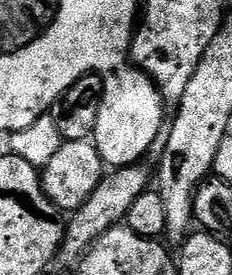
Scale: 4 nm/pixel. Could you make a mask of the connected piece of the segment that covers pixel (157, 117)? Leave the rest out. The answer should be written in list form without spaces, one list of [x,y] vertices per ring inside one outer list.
[[[122,48],[122,60],[118,60],[114,68],[101,68],[97,75],[104,80],[105,90],[92,137],[93,144],[99,150],[105,165],[111,169],[137,165],[142,160],[141,156],[154,143],[159,143],[168,108],[154,81],[130,63],[130,48]]]

